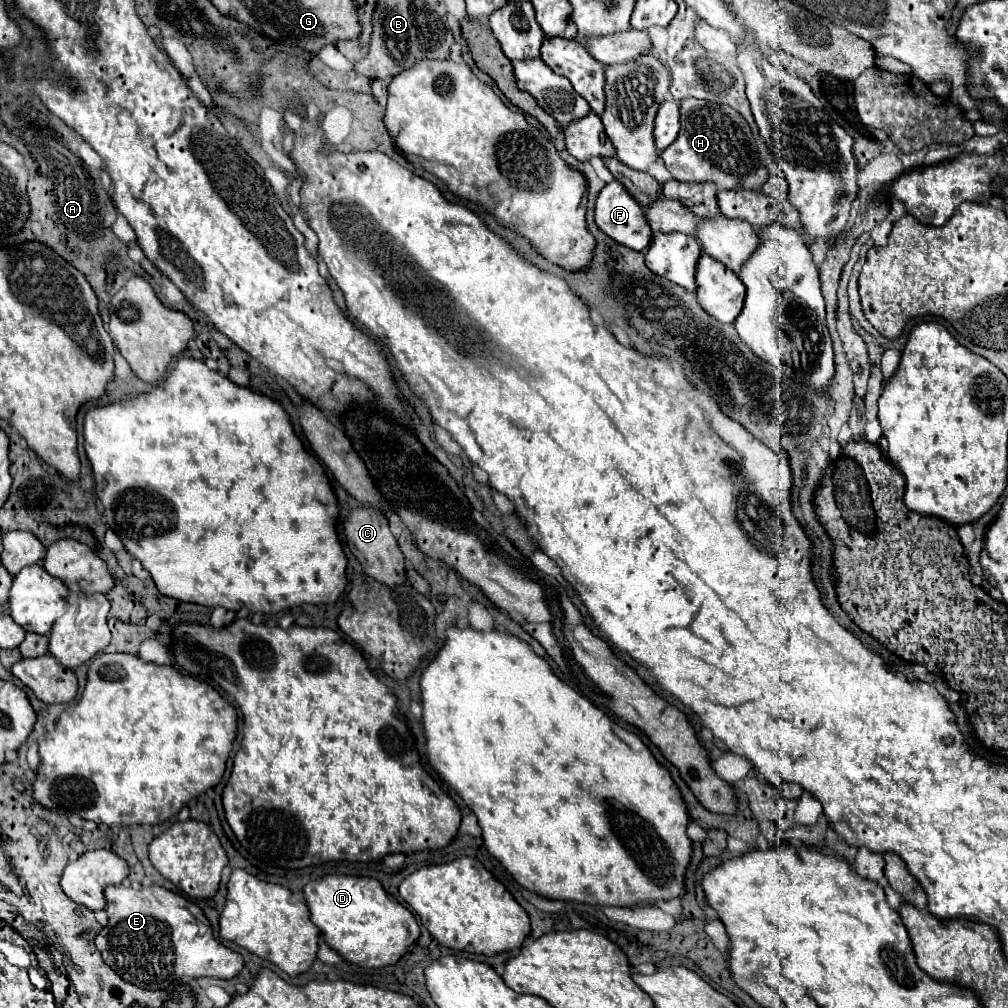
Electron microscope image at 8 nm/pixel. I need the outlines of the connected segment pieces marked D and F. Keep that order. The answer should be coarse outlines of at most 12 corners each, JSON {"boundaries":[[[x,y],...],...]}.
{"boundaries":[[[374,878],[304,886],[326,944],[364,968],[396,964],[420,936]],[[618,180],[598,194],[604,234],[644,250],[652,232],[640,204]]]}

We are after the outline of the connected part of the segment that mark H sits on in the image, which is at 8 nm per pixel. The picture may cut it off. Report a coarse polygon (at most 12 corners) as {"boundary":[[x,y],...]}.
{"boundary":[[680,100],[662,152],[676,180],[760,190],[768,172],[730,106]]}

